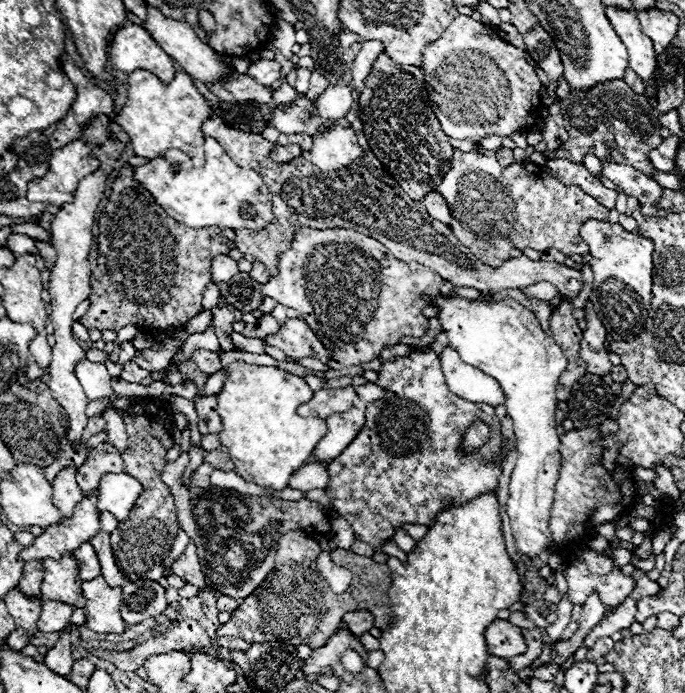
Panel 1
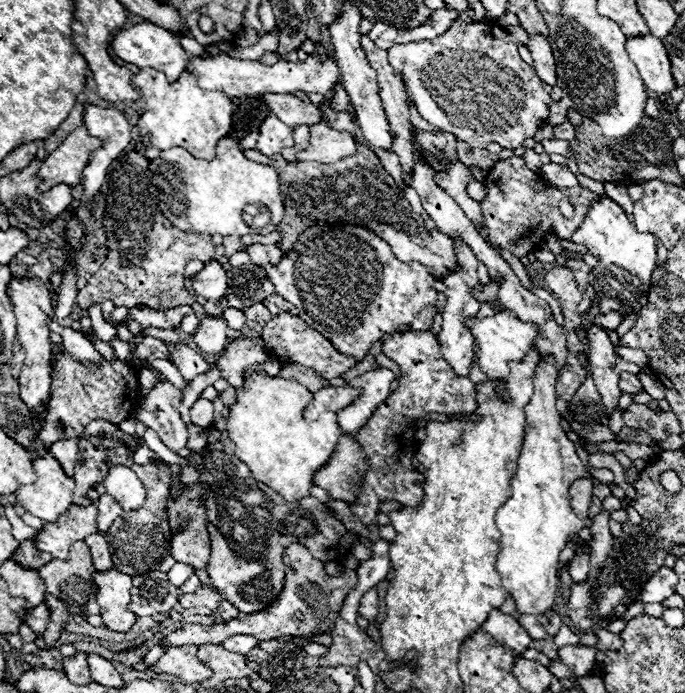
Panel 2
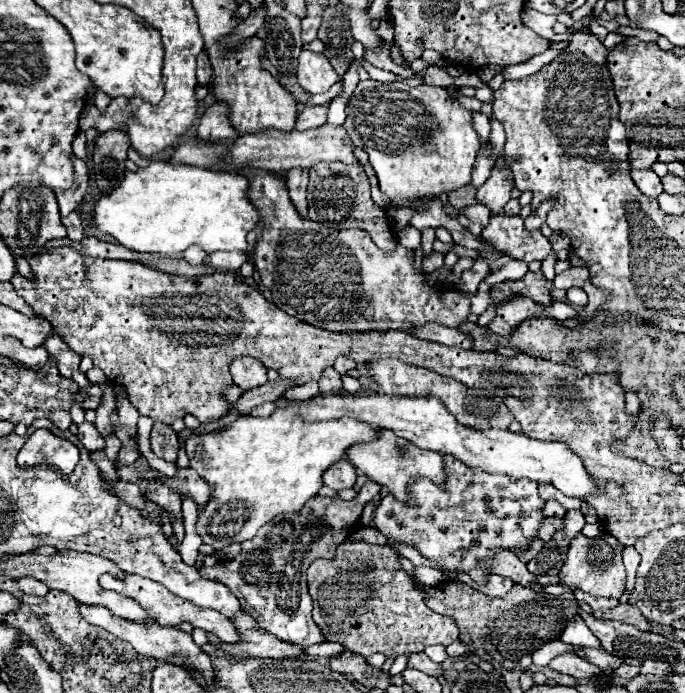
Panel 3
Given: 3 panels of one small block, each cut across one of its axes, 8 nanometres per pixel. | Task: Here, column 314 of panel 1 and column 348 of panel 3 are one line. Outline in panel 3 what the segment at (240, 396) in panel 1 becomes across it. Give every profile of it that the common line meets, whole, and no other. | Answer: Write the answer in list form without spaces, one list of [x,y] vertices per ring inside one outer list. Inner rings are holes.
[[[292,408],[274,410],[266,418],[240,416],[220,432],[192,434],[186,438],[186,454],[190,466],[212,488],[212,498],[198,508],[196,532],[204,544],[224,550],[230,544],[242,544],[256,536],[258,528],[278,514],[298,512],[322,488],[322,474],[334,462],[342,460],[346,450],[358,442],[370,442],[378,434],[376,428],[350,417],[300,422]]]

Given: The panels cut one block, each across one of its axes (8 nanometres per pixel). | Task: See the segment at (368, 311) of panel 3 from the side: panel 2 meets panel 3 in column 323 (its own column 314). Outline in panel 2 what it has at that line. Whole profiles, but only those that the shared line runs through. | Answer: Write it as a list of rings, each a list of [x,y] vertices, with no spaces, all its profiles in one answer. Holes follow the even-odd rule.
[[[308,226],[284,260],[264,270],[276,294],[294,304],[308,326],[356,360],[362,360],[382,334],[400,326],[430,330],[436,316],[436,278],[420,262],[396,260],[388,242],[362,226],[346,226],[344,232],[320,232],[320,226]]]

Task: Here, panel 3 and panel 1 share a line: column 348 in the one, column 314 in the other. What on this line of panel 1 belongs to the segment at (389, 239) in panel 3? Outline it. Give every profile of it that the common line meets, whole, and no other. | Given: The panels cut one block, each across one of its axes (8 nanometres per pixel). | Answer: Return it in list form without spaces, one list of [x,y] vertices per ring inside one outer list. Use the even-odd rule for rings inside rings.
[[[220,116],[208,118],[202,130],[204,136],[216,138],[242,168],[252,168],[258,174],[262,174],[264,184],[268,186],[274,222],[262,230],[236,230],[234,242],[242,254],[250,254],[256,260],[260,260],[268,268],[270,278],[278,276],[278,256],[290,246],[294,234],[300,228],[310,226],[316,230],[350,228],[370,238],[376,238],[378,242],[388,246],[388,250],[402,262],[418,262],[422,266],[428,266],[454,286],[476,288],[480,292],[498,292],[504,288],[522,288],[546,280],[554,284],[562,296],[568,298],[578,296],[582,290],[580,272],[564,264],[530,260],[526,256],[520,256],[506,260],[500,268],[486,266],[474,254],[470,254],[466,246],[458,242],[458,238],[450,232],[448,224],[434,220],[424,210],[422,202],[412,202],[408,194],[400,190],[396,180],[392,180],[382,162],[376,160],[374,156],[364,156],[336,172],[324,172],[302,156],[296,158],[292,164],[272,162],[270,160],[270,152],[274,150],[272,142],[264,140],[260,134],[248,134],[228,128]]]

